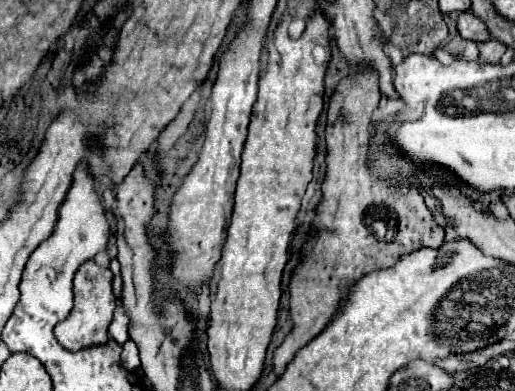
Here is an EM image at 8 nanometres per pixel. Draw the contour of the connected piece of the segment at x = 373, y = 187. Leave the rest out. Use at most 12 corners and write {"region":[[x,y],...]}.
{"region":[[378,74],[338,84],[316,234],[276,374],[352,284],[444,230],[398,160],[368,160]]}

